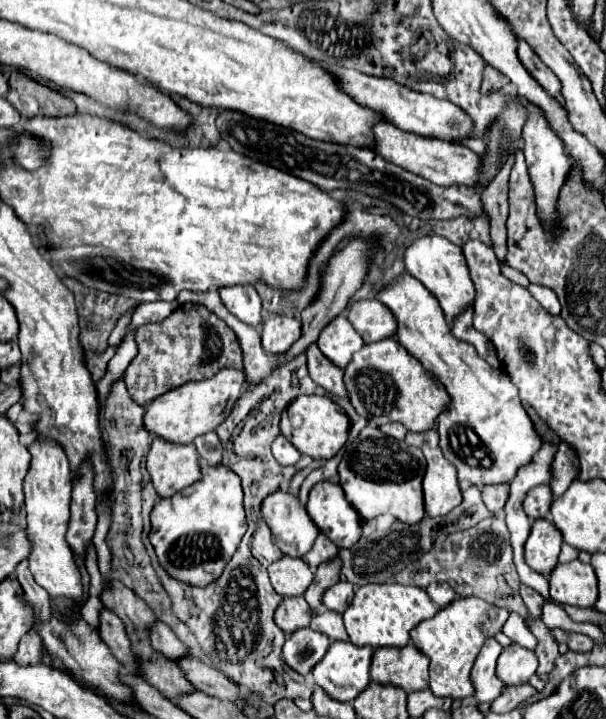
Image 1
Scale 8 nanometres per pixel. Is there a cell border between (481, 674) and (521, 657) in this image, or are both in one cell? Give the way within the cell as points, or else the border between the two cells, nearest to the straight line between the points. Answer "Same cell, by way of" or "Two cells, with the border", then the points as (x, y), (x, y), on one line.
Two cells, with the border (503, 648), (497, 661), (496, 674), (507, 687)

